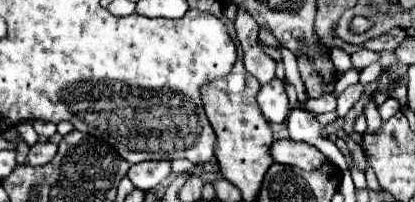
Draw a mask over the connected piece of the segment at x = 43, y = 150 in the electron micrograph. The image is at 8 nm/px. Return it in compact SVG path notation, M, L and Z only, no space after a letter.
M46 141L46 143L34 143L30 147L30 153L28 153L28 159L26 163L30 165L46 165L52 161L52 157L56 155L56 143L52 141Z

